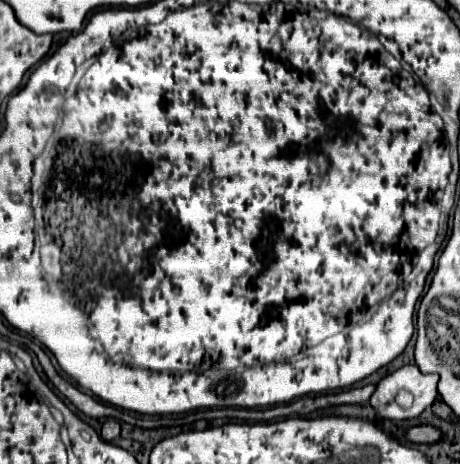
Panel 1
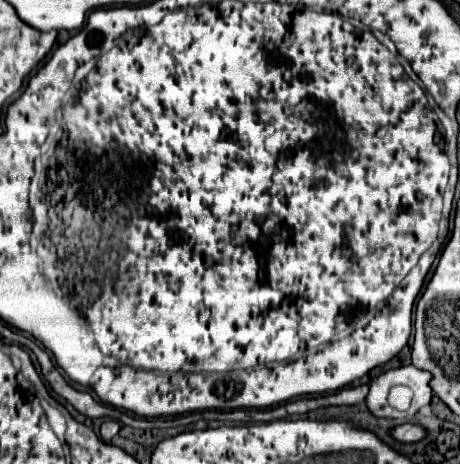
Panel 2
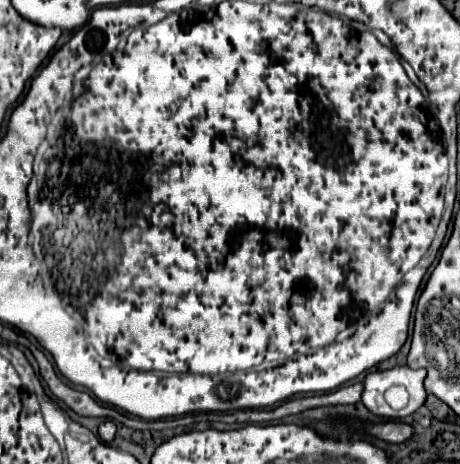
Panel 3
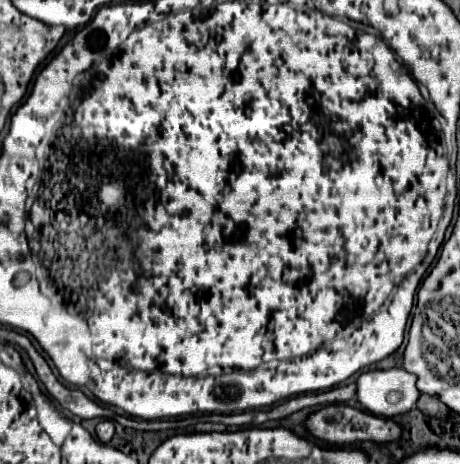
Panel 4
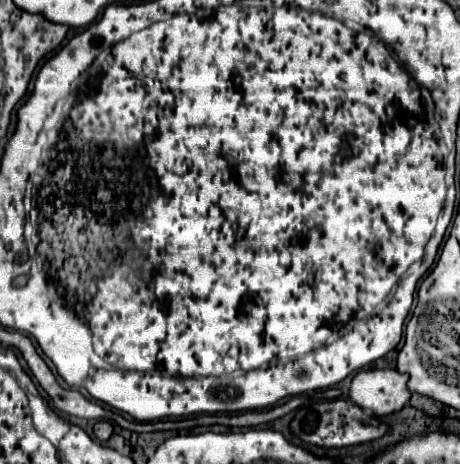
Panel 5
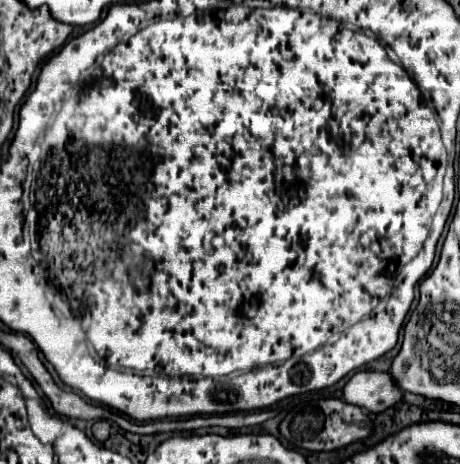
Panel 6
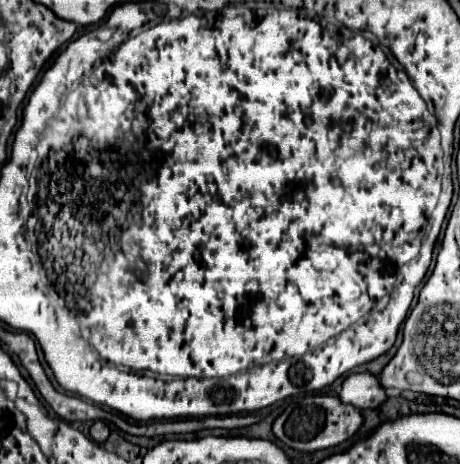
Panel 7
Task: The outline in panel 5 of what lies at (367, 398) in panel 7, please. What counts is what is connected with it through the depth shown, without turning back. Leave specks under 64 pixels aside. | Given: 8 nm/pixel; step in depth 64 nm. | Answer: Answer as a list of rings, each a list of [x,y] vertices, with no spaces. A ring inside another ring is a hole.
[[[398,370],[358,372],[350,384],[348,398],[374,416],[388,416],[400,412],[410,402],[408,378],[408,374]]]

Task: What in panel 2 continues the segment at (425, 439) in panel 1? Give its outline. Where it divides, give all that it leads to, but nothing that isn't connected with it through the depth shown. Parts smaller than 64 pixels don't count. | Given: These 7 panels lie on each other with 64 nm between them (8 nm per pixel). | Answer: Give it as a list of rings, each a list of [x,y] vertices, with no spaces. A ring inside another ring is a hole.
[[[402,424],[398,426],[396,430],[392,430],[392,436],[400,442],[420,442],[424,440],[428,434],[422,426],[416,426],[416,424]]]

